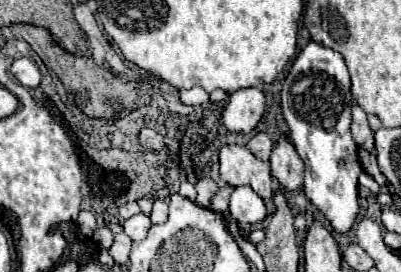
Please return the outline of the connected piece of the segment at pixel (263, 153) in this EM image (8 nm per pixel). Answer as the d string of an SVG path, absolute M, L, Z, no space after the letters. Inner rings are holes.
M256 133L250 141L248 141L248 149L260 159L260 161L268 161L270 153L272 153L272 141L266 133Z

